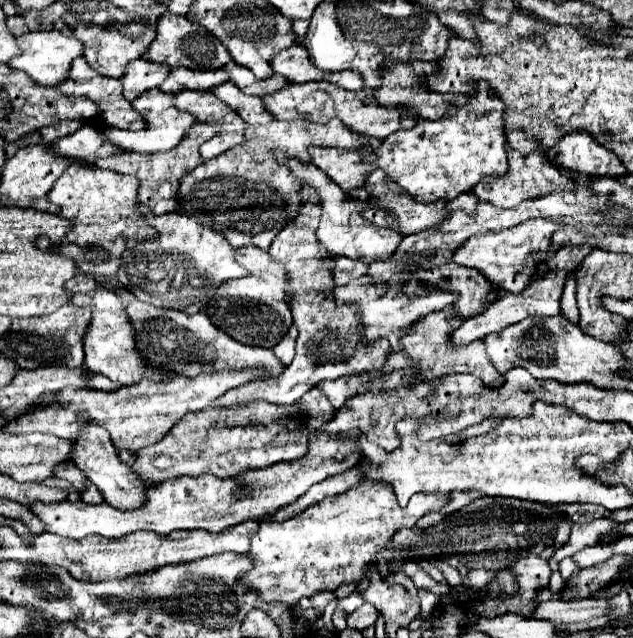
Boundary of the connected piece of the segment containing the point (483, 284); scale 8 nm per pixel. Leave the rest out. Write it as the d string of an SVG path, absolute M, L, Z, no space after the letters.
M445 263L429 271L417 271L417 275L431 289L455 293L459 299L453 303L453 311L463 317L463 321L483 313L493 303L483 299L491 293L497 293L483 273L453 263Z

